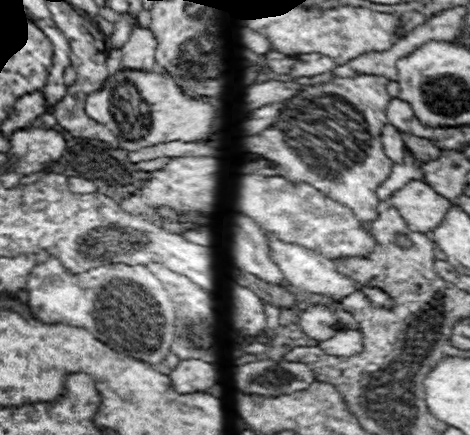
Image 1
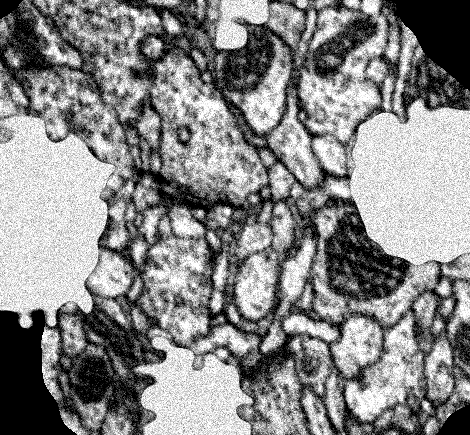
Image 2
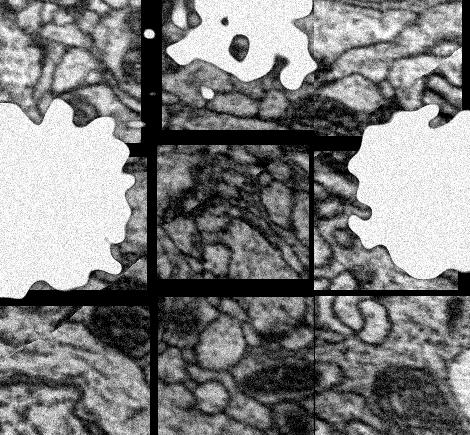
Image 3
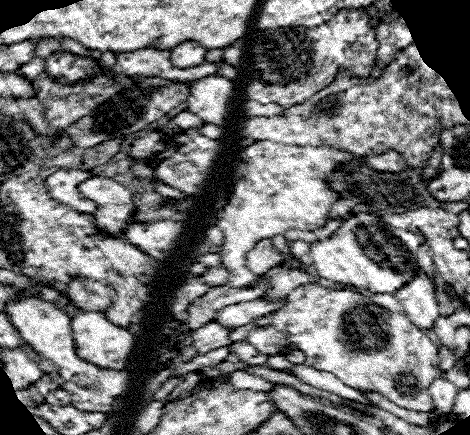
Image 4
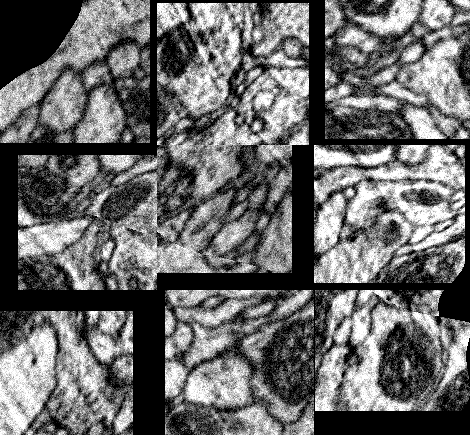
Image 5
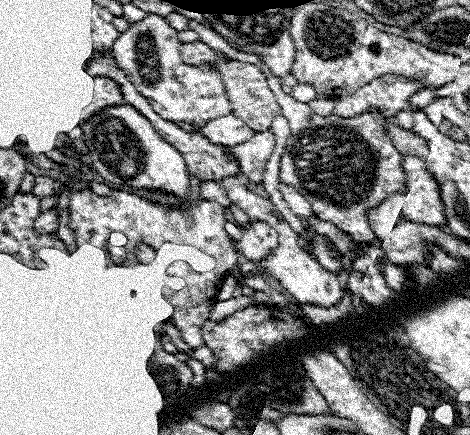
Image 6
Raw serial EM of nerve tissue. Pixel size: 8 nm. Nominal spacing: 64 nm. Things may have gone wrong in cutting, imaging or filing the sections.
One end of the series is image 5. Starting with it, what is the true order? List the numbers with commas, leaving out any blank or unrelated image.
5, 6, 2, 3, 4, 1

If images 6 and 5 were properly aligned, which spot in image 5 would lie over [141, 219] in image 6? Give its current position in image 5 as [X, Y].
[280, 126]

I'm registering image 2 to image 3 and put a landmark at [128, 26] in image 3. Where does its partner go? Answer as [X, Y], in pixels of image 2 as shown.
[354, 27]

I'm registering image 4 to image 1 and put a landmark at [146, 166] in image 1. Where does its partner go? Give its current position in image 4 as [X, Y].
[332, 207]

